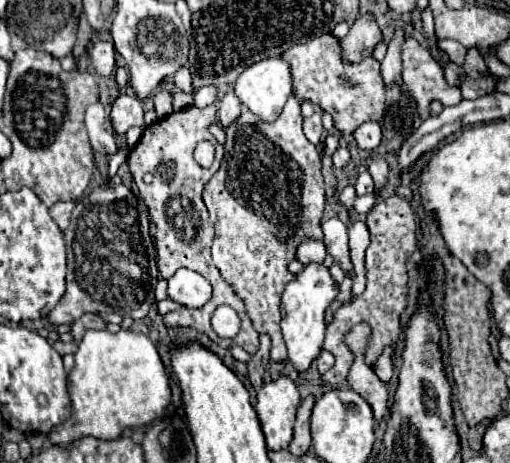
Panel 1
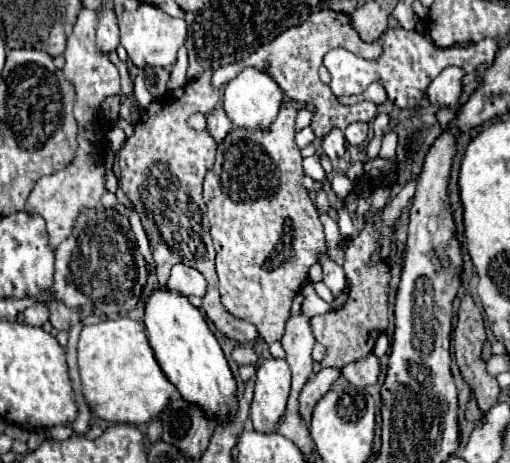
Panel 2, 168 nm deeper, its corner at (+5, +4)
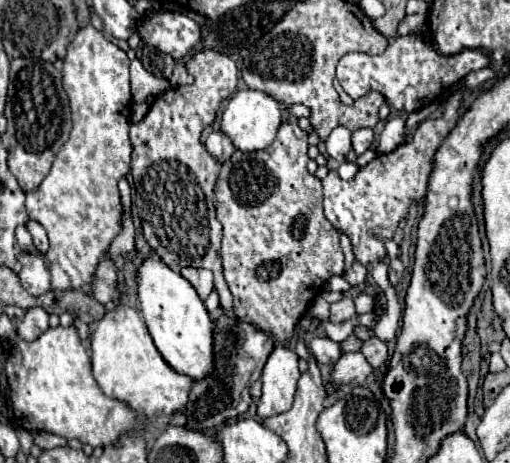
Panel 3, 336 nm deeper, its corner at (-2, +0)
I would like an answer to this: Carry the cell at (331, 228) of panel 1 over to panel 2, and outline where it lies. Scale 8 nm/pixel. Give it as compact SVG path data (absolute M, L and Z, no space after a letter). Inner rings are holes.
M319 253L319 265L323 267L323 283L331 289L333 295L339 295L345 289L343 267L329 253Z

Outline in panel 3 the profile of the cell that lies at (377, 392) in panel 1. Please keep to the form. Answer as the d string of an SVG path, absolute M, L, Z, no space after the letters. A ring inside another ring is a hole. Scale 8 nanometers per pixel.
M370 337L370 339L364 341L364 345L362 345L362 355L368 359L368 363L370 363L374 369L378 369L378 367L386 361L386 357L388 357L388 353L386 353L386 343L380 341L378 337Z

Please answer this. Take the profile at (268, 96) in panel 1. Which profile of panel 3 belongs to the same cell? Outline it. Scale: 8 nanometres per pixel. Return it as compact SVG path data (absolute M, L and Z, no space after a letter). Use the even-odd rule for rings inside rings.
M244 89L232 95L232 99L228 101L224 113L222 113L222 121L220 121L220 131L224 135L230 137L232 145L242 151L242 153L254 153L254 151L262 151L266 147L272 145L276 131L280 127L280 117L282 117L282 107L276 99L272 99L270 95L262 93L262 91L254 91L254 89Z

